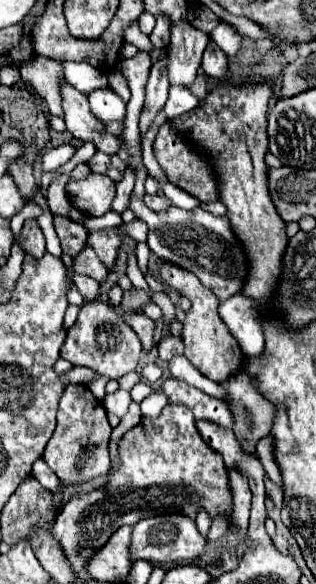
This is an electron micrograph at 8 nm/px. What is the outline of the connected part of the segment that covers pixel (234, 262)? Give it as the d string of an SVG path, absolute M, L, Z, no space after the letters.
M141 166L141 174L137 174L135 190L131 192L129 198L129 210L133 210L135 218L147 222L149 226L149 238L147 246L161 258L169 260L189 272L193 272L205 286L245 286L245 276L249 276L249 260L245 254L243 244L235 236L231 222L227 218L213 216L211 212L203 208L193 208L193 210L181 210L181 208L171 208L167 212L151 212L143 198L141 198L141 188L143 180L147 178L145 166Z

